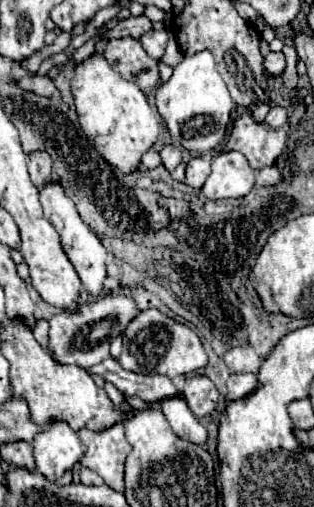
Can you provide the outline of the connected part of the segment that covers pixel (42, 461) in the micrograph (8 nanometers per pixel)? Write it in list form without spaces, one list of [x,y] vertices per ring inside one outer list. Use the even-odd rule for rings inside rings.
[[[55,421],[49,429],[35,435],[33,441],[37,471],[45,479],[61,477],[65,471],[71,471],[85,455],[85,447],[79,441],[79,435],[63,421]]]

